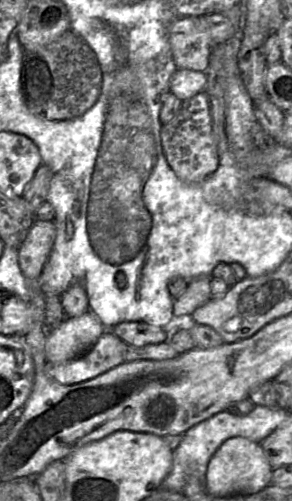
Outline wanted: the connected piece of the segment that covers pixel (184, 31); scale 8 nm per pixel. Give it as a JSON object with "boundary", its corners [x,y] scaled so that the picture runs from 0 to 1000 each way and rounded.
{"boundary":[[[613,32],[579,54],[579,84],[610,136],[705,144],[719,124],[723,82],[692,56],[682,32]]]}

